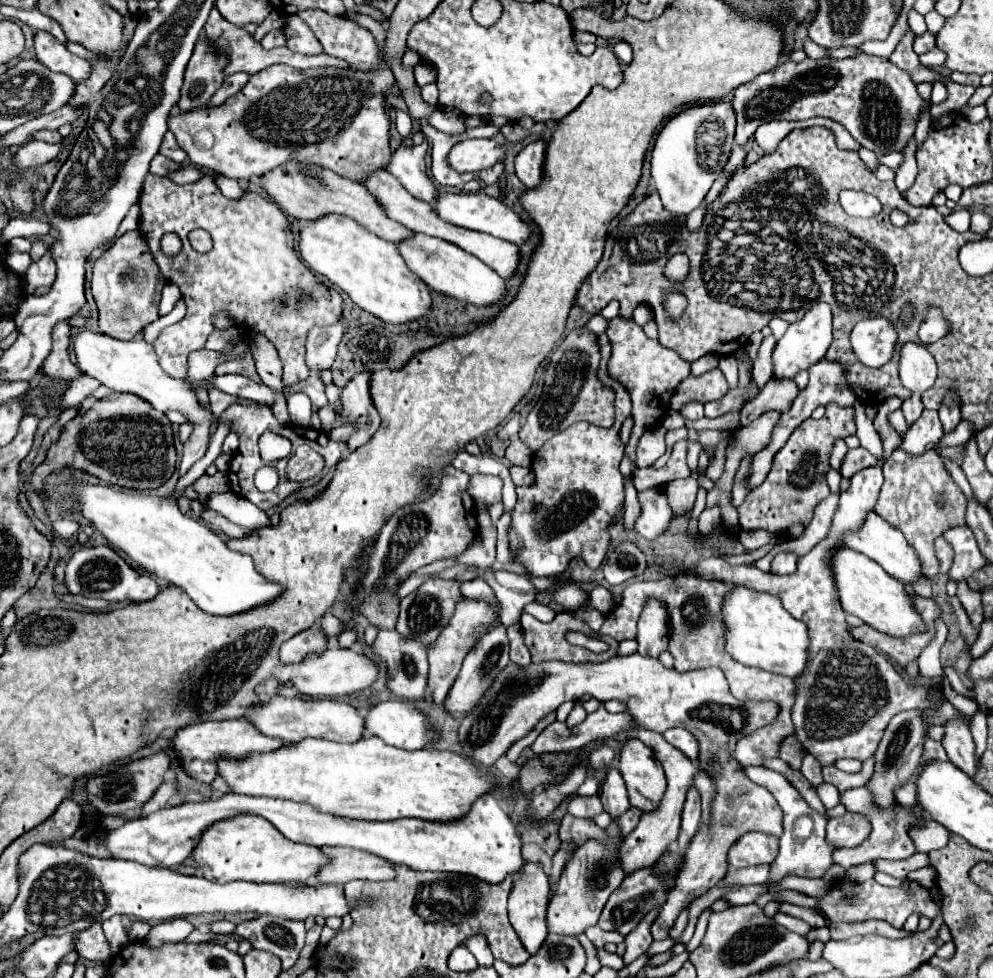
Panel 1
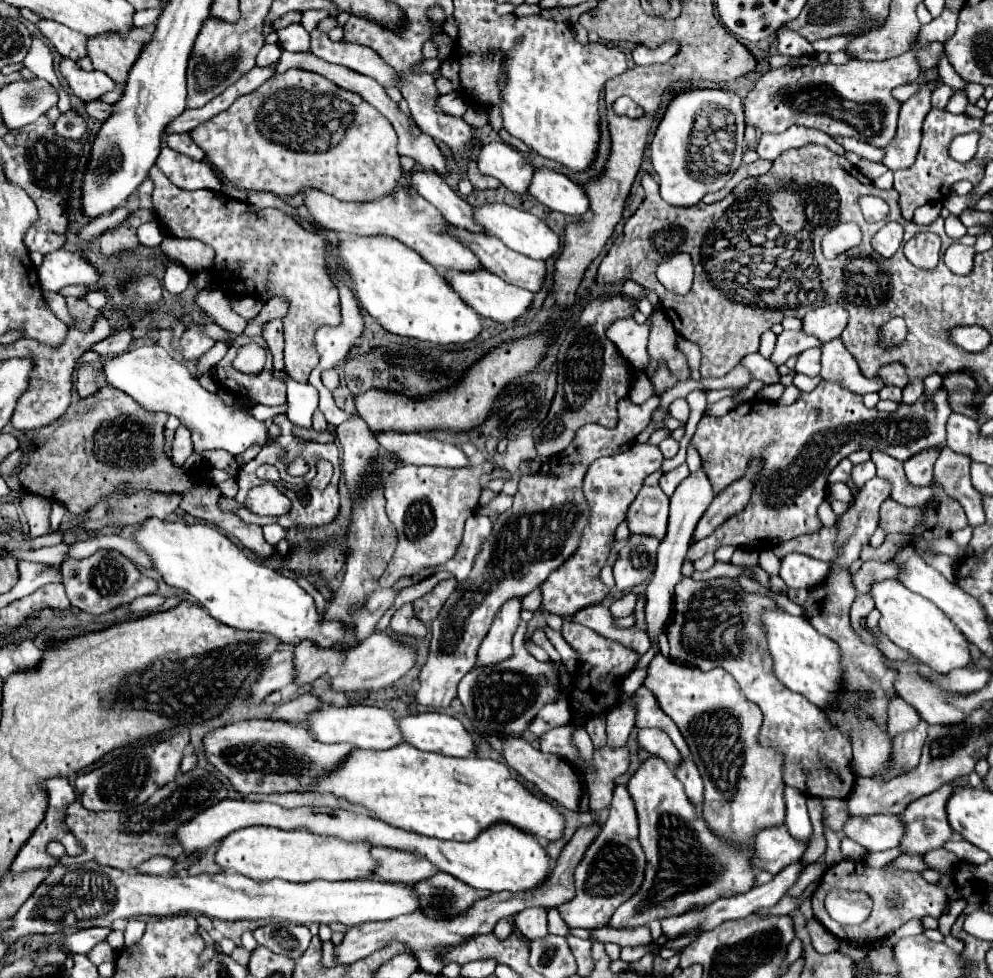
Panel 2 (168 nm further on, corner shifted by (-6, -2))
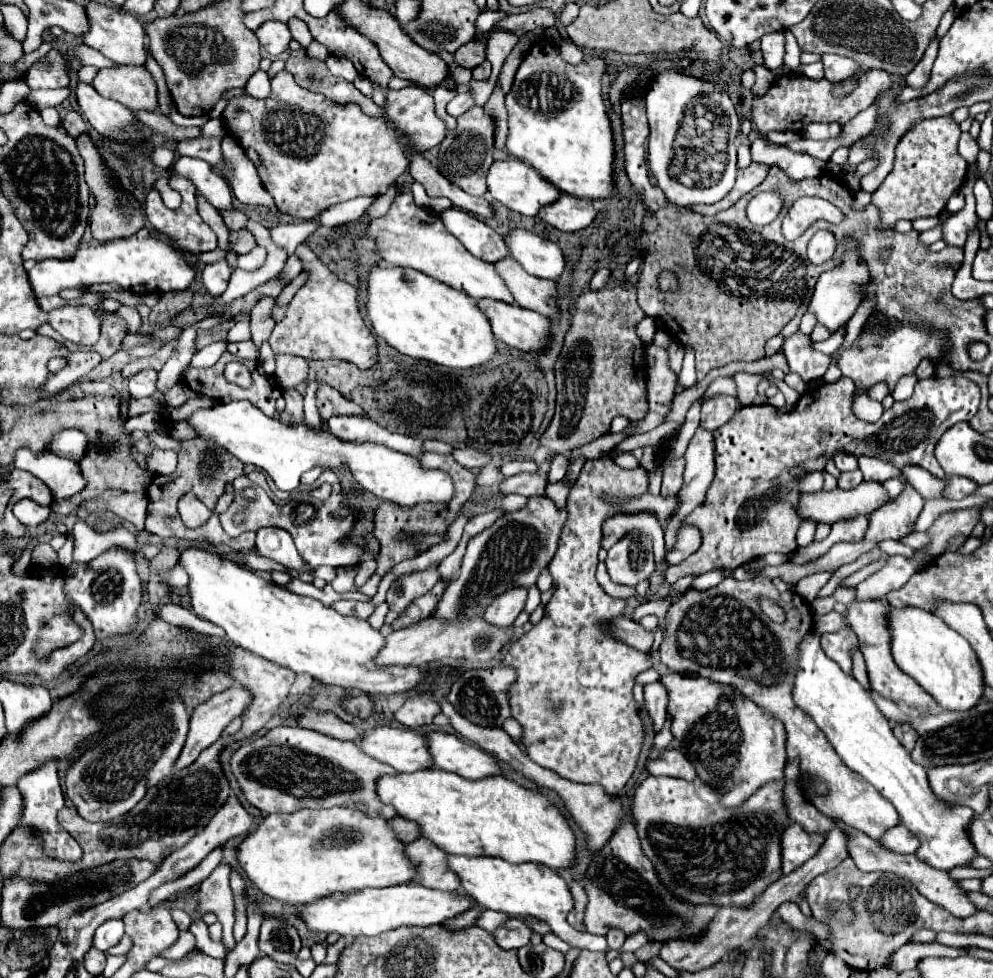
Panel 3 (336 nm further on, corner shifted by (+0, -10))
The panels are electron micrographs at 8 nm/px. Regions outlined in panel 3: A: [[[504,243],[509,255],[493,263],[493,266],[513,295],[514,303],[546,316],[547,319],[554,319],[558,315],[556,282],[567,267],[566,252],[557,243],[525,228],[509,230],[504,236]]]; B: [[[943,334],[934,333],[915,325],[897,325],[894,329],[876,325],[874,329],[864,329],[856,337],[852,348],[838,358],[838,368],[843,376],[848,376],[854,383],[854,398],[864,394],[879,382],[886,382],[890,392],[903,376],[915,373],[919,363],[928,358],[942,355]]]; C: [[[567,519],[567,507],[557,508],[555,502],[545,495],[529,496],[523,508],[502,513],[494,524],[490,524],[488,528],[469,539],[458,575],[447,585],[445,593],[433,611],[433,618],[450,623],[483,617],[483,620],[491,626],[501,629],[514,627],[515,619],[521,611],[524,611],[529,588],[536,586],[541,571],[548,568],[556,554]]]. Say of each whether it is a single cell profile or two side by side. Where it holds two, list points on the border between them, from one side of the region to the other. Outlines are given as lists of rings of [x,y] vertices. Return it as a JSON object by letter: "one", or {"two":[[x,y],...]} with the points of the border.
{"A":{"two":[[509,255],[532,275],[556,281]]},"B":"one","C":{"two":[[527,590],[524,587],[513,587],[502,592],[484,610],[483,616]]}}

